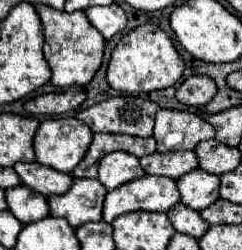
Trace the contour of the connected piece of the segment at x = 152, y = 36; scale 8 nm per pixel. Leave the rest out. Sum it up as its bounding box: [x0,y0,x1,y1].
[107,25,185,93]

